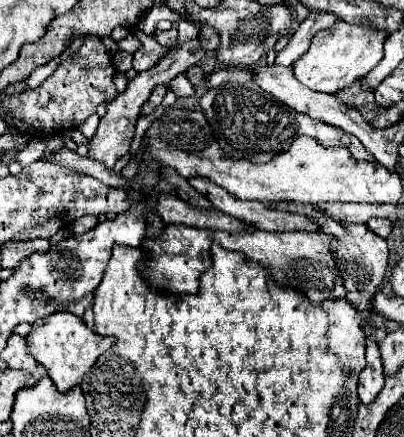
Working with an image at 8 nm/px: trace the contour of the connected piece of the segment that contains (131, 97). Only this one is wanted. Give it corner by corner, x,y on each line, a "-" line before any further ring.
195,38
195,42
187,42
187,46
183,46
183,50
175,50
175,54
171,54
171,58
163,58
163,62
159,62
159,66
153,66
151,70
145,70
143,74
137,74
133,80
129,80
125,92
121,92
115,100
111,100
107,104
107,112
101,118
95,136
89,140
89,158
101,162
103,166
107,166
111,170
115,166
115,162
129,152
133,134
135,134
135,126
137,126
137,118
141,116
141,106
147,102
151,90
159,84
167,84
177,74
199,64
203,56
205,56
205,50
201,48
199,40

